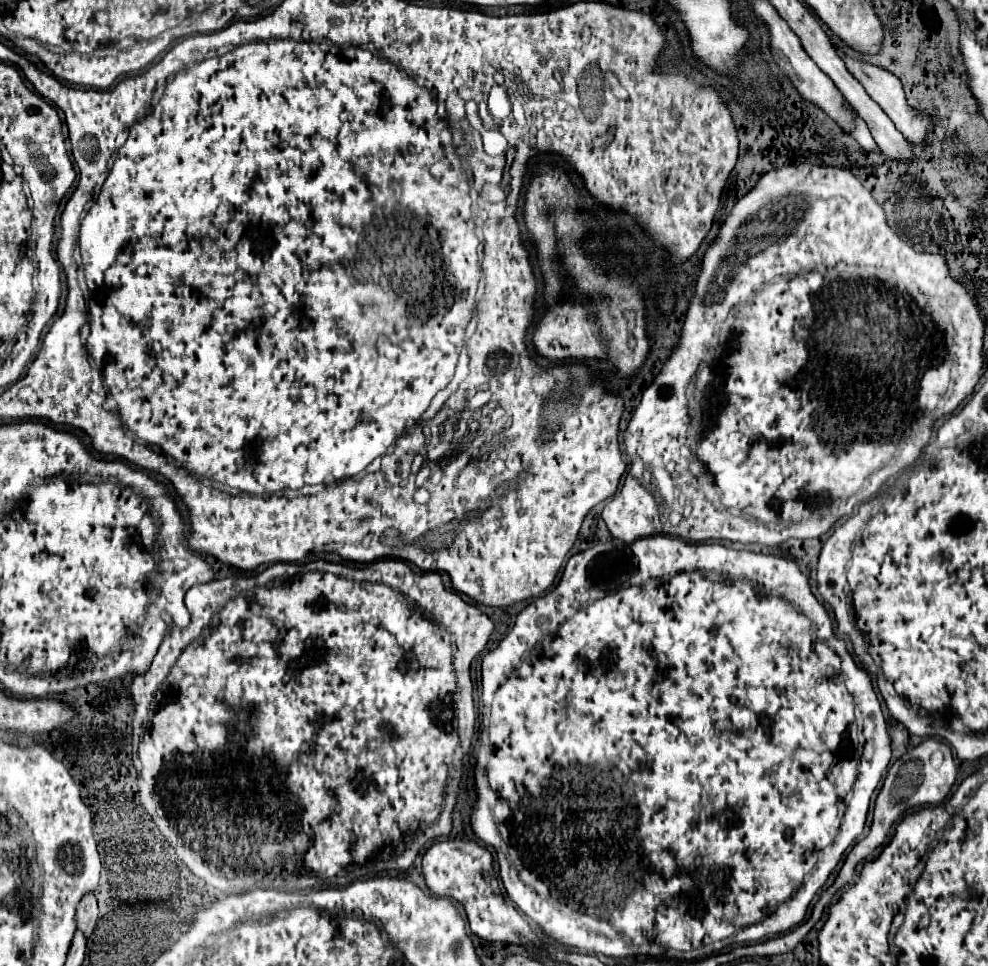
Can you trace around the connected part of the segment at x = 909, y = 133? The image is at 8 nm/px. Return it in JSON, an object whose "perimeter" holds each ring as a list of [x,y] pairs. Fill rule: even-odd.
{"perimeter":[[[836,49],[836,53],[838,53],[838,55],[842,57],[842,61],[846,63],[846,69],[862,83],[862,87],[866,89],[866,93],[868,93],[868,95],[882,107],[882,111],[892,119],[892,123],[896,125],[896,129],[898,129],[908,141],[912,141],[912,143],[922,143],[924,137],[926,137],[926,133],[928,133],[928,129],[930,129],[930,125],[932,125],[932,121],[930,121],[930,117],[920,115],[920,113],[914,113],[914,111],[908,107],[900,79],[898,79],[896,75],[892,75],[890,71],[886,71],[886,69],[882,69],[882,67],[876,67],[876,65],[872,65],[872,63],[868,63],[868,61],[860,61],[860,59],[848,57],[842,49]]]}

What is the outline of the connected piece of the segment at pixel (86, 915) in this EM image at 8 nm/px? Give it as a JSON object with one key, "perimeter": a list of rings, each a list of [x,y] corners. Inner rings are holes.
{"perimeter":[[[88,893],[86,897],[82,897],[82,901],[78,903],[78,909],[76,909],[78,929],[84,931],[84,935],[88,937],[94,931],[96,919],[98,919],[98,901],[96,901],[94,893]]]}

